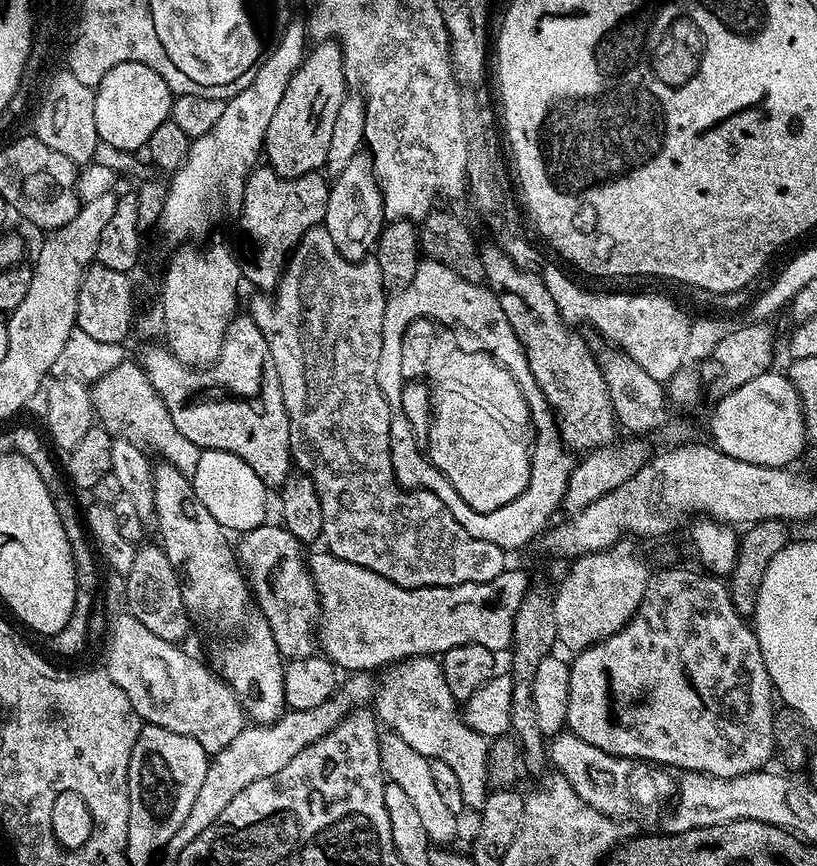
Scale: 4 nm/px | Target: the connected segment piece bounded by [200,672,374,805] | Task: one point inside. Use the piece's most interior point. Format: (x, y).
(259, 751)

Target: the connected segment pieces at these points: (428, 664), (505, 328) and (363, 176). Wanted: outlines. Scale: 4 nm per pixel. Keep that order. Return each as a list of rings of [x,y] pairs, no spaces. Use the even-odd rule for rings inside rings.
[[[414,656],[407,660],[401,660],[389,667],[384,676],[384,681],[379,681],[378,695],[374,700],[374,708],[379,719],[384,720],[397,733],[406,738],[416,750],[423,756],[432,760],[441,760],[454,768],[458,774],[458,780],[462,785],[462,798],[465,809],[479,810],[484,807],[484,799],[490,791],[488,778],[488,753],[489,741],[482,734],[478,734],[466,723],[461,709],[458,707],[456,695],[448,685],[448,679],[444,676],[444,670],[439,659],[430,656]]]
[[[423,259],[417,263],[415,276],[410,285],[393,291],[385,299],[378,386],[393,408],[400,406],[406,383],[404,344],[406,345],[408,328],[414,321],[421,319],[432,319],[446,326],[460,326],[470,332],[485,351],[491,353],[500,364],[504,365],[521,386],[526,387],[534,380],[525,350],[504,316],[496,290],[483,283],[470,282],[445,261]]]
[[[355,158],[342,174],[331,181],[322,227],[330,234],[330,238],[334,238],[334,246],[338,246],[347,260],[365,259],[375,249],[380,233],[386,227],[386,217],[384,196],[380,193],[380,185],[376,183],[371,159]]]

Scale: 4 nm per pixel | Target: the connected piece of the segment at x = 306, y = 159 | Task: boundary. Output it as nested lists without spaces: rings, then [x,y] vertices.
[[[317,43],[317,48],[313,47],[305,55],[286,86],[286,94],[282,94],[282,102],[278,102],[278,110],[274,110],[274,118],[270,118],[262,152],[267,167],[279,176],[301,176],[315,172],[323,169],[327,162],[334,120],[346,97],[344,49],[339,43],[332,43]]]

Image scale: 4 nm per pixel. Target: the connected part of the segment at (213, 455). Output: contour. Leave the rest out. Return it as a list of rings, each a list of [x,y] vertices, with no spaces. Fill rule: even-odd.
[[[203,451],[194,487],[196,497],[202,502],[202,506],[206,506],[206,510],[214,514],[217,522],[233,533],[234,531],[236,534],[249,532],[262,526],[269,519],[268,495],[270,495],[270,489],[268,485],[262,482],[262,478],[258,478],[258,474],[254,474],[254,470],[248,463],[234,454]]]

